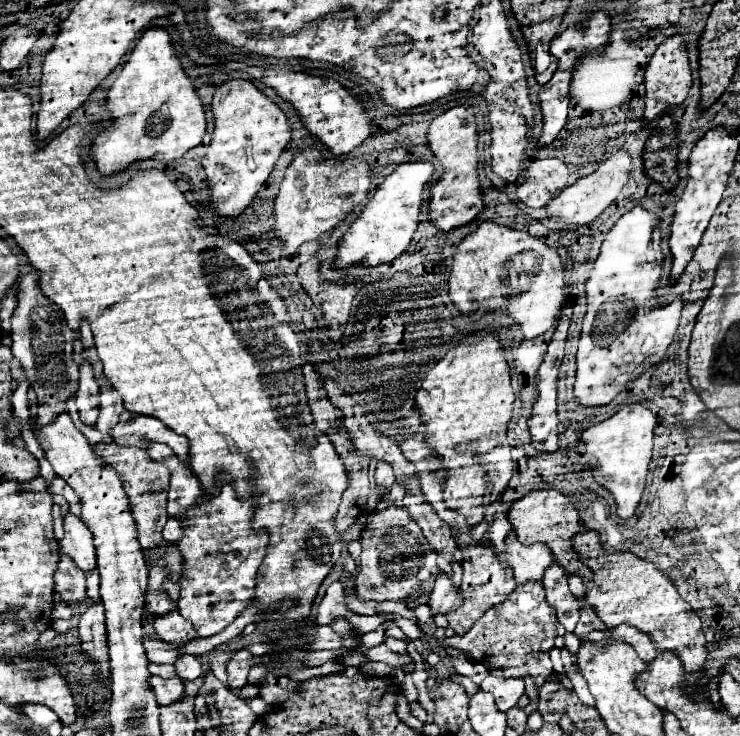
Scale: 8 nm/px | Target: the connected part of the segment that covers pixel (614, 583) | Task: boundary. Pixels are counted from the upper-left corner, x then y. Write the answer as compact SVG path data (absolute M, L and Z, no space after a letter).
M614 552L604 556L604 566L594 572L594 580L584 580L588 592L586 600L592 604L598 618L616 628L626 622L646 632L658 652L674 652L686 674L704 674L706 670L706 638L702 624L692 606L682 600L670 578L654 568L654 564L640 560L632 552Z

